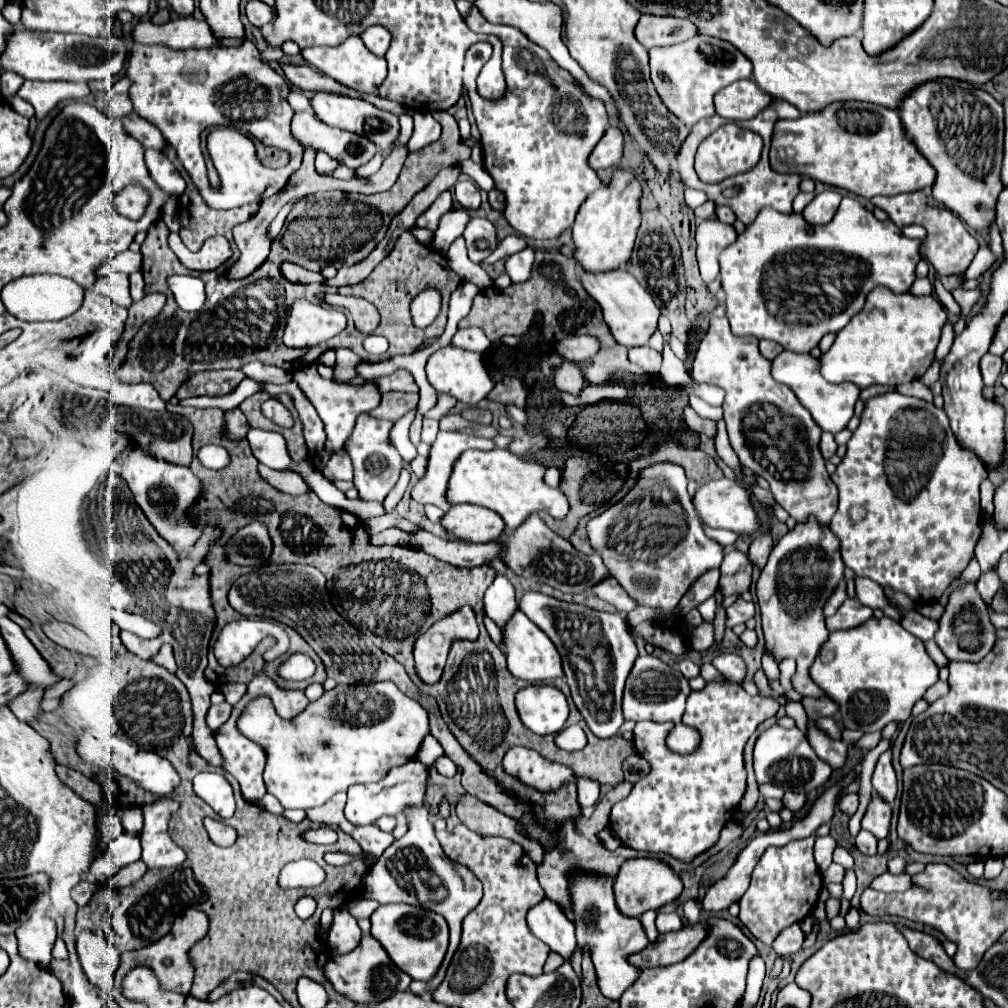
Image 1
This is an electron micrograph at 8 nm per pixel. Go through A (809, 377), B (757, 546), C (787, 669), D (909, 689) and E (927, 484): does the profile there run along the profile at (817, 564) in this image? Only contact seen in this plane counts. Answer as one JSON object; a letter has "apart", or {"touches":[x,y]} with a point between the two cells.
{"A":"apart","B":{"touches":[768,556]},"C":{"touches":[795,669]},"D":{"touches":[813,662]},"E":{"touches":[838,545]}}

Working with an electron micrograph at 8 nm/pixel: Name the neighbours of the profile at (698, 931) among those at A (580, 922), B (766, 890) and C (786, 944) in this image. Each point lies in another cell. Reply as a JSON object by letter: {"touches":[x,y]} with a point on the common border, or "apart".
{"A":{"touches":[631,954]},"B":"apart","C":"apart"}

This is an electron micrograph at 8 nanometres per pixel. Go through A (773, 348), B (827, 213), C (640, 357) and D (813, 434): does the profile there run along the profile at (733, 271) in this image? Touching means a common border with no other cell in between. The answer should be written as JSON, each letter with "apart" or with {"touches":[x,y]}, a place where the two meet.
{"A":{"touches":[773,341]},"B":{"touches":[824,223]},"C":"apart","D":{"touches":[739,335]}}

